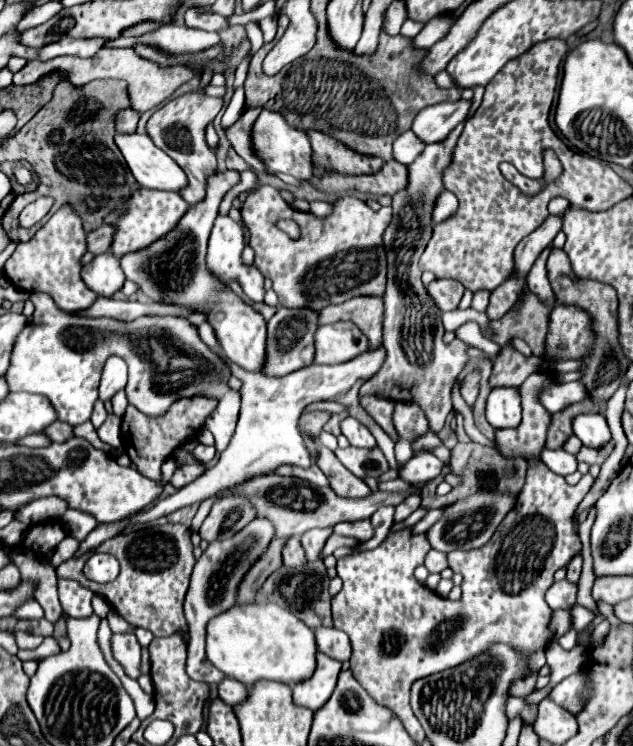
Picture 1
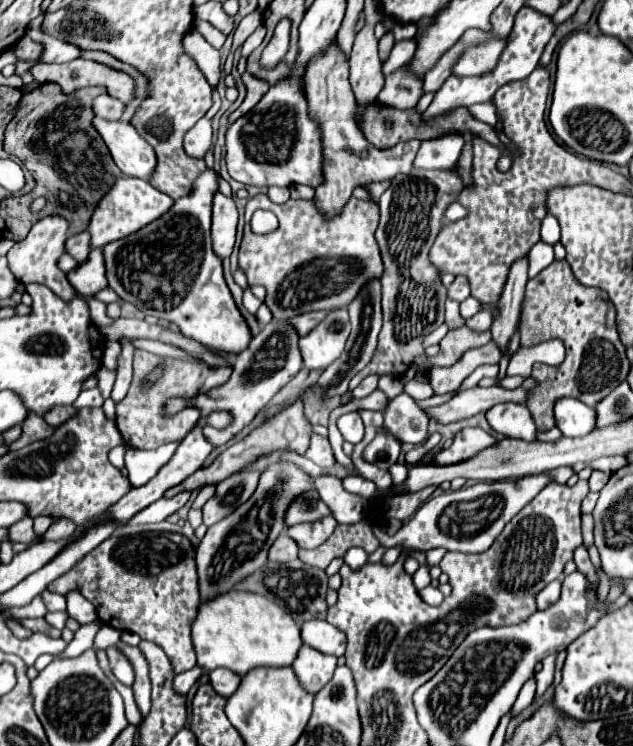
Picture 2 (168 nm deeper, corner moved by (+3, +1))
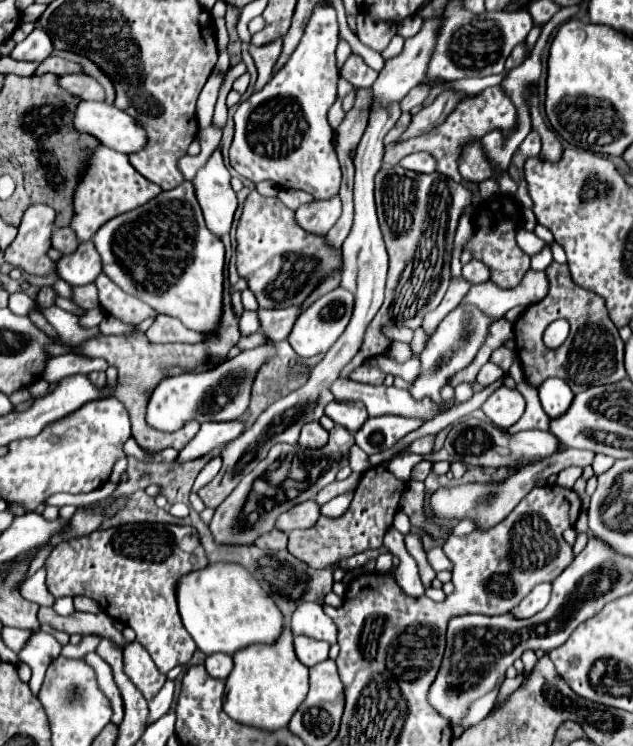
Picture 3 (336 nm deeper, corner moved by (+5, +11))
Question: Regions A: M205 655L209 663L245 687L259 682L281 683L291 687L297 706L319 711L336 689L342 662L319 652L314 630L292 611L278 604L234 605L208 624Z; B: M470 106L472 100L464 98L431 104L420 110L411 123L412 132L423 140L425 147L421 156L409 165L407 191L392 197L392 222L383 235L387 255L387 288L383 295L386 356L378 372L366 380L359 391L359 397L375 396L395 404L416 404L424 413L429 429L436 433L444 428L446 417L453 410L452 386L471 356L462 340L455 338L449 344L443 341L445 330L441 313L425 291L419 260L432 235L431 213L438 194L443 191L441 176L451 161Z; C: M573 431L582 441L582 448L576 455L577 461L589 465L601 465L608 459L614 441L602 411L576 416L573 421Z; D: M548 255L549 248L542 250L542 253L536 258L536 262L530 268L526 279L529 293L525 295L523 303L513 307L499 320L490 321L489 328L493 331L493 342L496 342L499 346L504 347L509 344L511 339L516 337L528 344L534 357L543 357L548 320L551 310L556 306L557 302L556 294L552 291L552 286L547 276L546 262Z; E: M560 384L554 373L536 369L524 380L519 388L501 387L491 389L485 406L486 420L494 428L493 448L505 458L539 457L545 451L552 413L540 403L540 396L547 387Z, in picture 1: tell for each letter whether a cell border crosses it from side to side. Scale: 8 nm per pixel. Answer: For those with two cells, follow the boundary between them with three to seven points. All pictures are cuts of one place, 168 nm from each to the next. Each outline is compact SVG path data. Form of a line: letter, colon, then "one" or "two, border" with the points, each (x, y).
A: two, border (318, 651), (316, 653), (316, 666), (311, 677), (291, 687)
B: two, border (464, 121), (460, 121), (443, 139), (425, 145)
C: two, border (611, 441), (596, 448), (582, 445)
D: two, border (529, 293), (532, 292), (542, 303), (552, 307)
E: two, border (519, 388), (520, 405), (522, 408), (519, 423), (516, 427), (495, 429)

